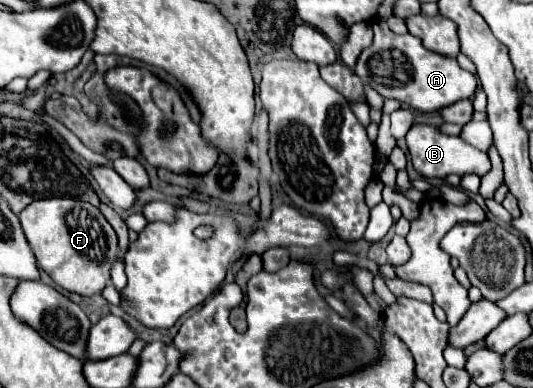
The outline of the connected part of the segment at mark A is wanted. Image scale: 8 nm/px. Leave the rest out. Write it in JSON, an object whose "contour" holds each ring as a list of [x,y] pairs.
{"contour":[[[384,21],[374,23],[374,41],[360,53],[354,71],[384,99],[398,99],[424,113],[440,111],[460,99],[470,99],[476,91],[476,77],[464,71],[454,57],[426,49],[422,41],[410,33],[396,35]]]}

